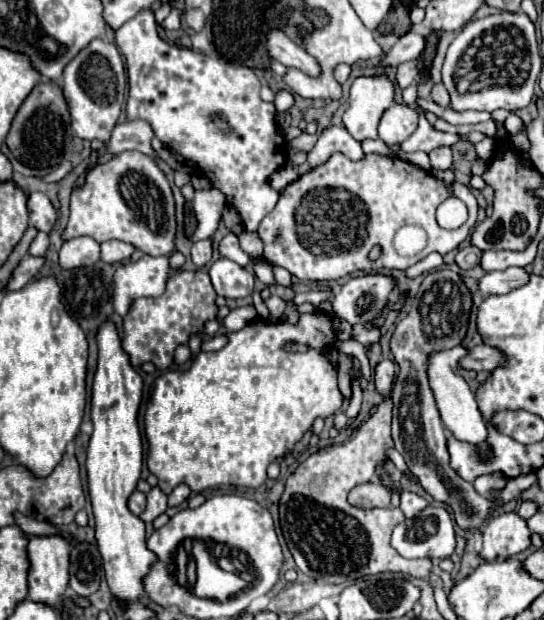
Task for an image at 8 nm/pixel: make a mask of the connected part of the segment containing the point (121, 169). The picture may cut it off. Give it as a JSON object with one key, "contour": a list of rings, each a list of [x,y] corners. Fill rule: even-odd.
{"contour":[[[125,151],[109,163],[95,167],[79,193],[71,193],[71,215],[63,231],[63,241],[73,237],[93,237],[97,243],[119,239],[133,243],[151,257],[173,253],[175,201],[171,185],[159,165],[141,151]]]}

